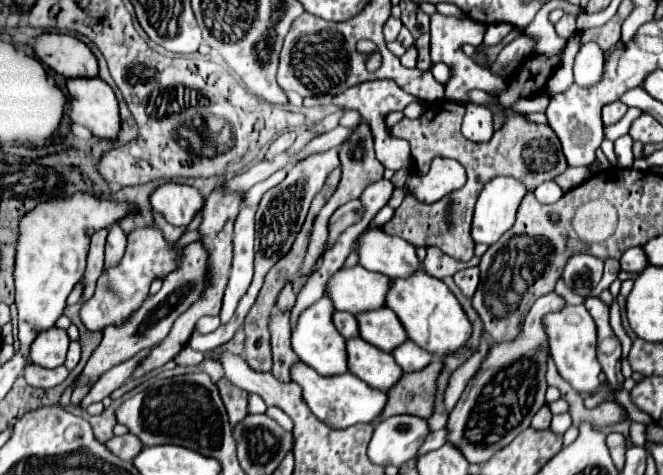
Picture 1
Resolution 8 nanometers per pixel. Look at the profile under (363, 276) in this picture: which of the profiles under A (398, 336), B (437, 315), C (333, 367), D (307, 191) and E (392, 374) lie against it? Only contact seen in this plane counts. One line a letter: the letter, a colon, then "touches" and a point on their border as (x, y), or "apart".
A: touches (370, 310)
B: touches (388, 292)
C: touches (330, 300)
D: apart
E: apart

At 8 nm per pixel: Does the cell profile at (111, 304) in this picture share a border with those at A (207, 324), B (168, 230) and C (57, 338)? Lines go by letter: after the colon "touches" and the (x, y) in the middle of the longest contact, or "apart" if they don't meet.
A: apart
B: touches (164, 237)
C: apart

